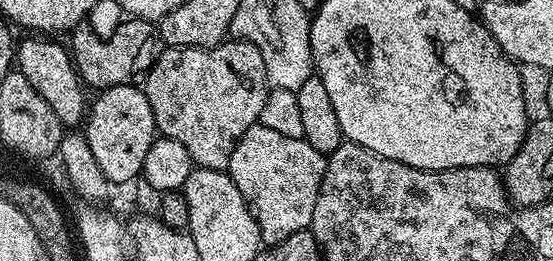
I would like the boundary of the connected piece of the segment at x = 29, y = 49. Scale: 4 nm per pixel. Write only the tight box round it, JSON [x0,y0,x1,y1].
[17,37,89,129]

